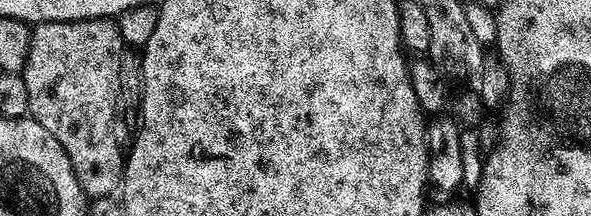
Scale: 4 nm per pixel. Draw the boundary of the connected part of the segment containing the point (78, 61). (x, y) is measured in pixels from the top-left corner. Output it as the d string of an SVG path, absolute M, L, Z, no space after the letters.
M115 19L67 20L46 22L32 28L28 61L22 75L29 95L28 111L66 150L74 166L74 174L82 186L85 197L112 196L121 187L124 178L125 153L120 152L120 140L112 133L116 124L116 99L120 96L120 55L126 45L120 37L120 26Z

